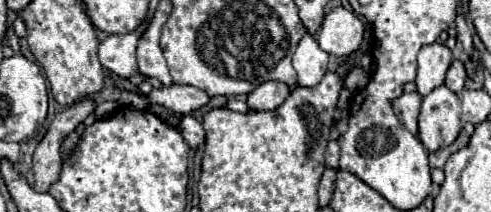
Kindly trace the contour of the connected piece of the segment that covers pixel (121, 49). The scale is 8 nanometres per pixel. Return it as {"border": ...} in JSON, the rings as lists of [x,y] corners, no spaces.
{"border":[[[139,26],[131,34],[123,36],[109,36],[103,42],[99,42],[99,62],[103,68],[115,72],[121,78],[129,78],[137,74],[137,60],[135,60],[135,48],[139,42],[139,36],[145,26]]]}

